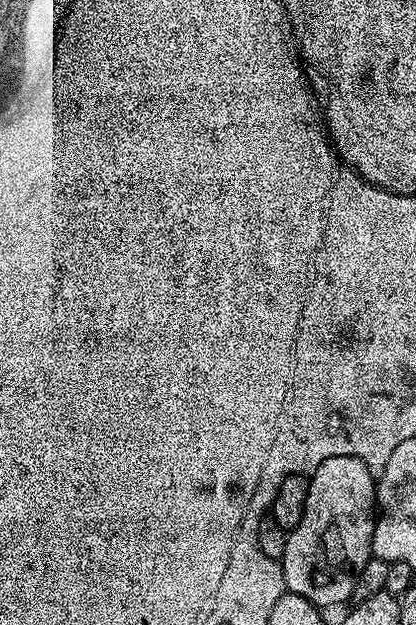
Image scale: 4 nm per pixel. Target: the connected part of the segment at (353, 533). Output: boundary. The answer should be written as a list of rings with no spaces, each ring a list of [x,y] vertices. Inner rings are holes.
[[[331,456],[331,460],[323,460],[323,464],[319,464],[319,468],[312,471],[305,511],[297,527],[288,531],[285,556],[280,559],[281,569],[285,571],[285,588],[288,593],[303,596],[314,602],[318,608],[337,606],[340,602],[348,603],[352,599],[357,578],[373,552],[373,527],[379,510],[377,484],[378,479],[371,467],[355,456]]]

